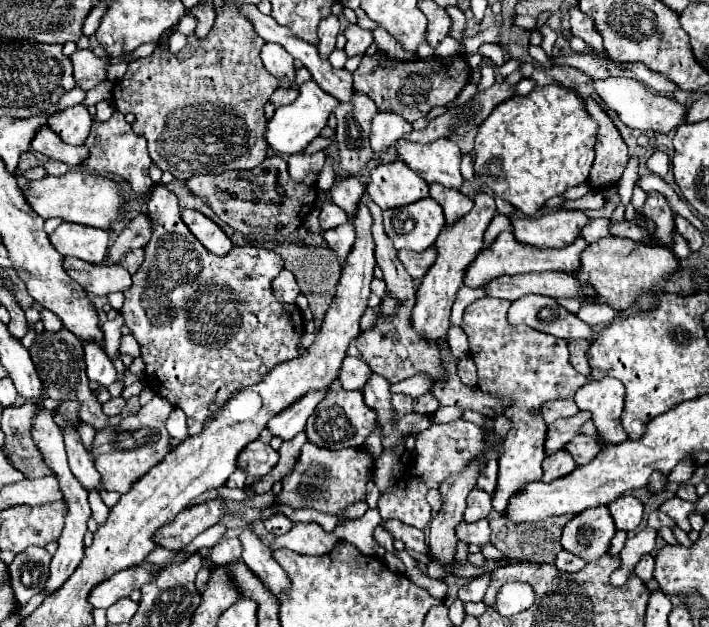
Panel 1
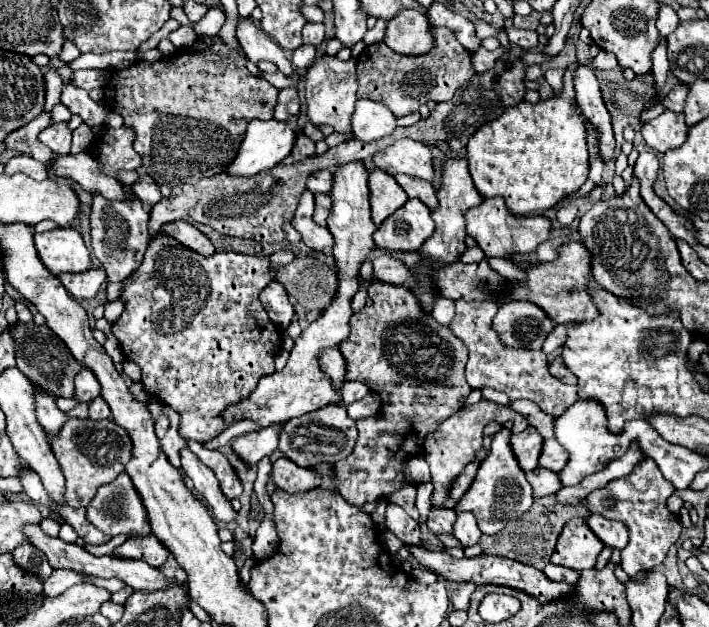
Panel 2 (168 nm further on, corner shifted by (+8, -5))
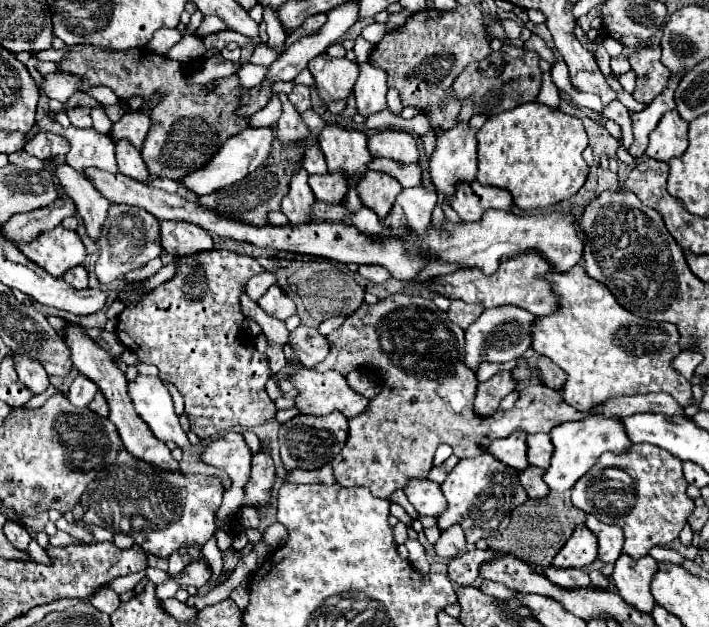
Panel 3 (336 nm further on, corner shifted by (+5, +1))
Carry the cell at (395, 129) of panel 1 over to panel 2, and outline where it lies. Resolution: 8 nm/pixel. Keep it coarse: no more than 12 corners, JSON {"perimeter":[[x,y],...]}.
{"perimeter":[[358,99],[354,137],[362,143],[392,135],[396,117],[386,105]]}

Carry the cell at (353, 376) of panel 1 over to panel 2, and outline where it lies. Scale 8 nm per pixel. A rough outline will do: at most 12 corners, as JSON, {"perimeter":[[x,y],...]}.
{"perimeter":[[338,349],[322,353],[322,371],[336,391],[346,383],[346,359]]}

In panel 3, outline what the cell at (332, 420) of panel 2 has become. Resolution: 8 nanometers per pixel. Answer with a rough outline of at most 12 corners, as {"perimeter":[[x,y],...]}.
{"perimeter":[[341,413],[279,429],[285,471],[329,465],[347,437]]}

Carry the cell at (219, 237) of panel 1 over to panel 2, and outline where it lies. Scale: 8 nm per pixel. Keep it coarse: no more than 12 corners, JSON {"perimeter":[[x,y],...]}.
{"perimeter":[[188,221],[166,223],[162,231],[204,257],[216,251]]}

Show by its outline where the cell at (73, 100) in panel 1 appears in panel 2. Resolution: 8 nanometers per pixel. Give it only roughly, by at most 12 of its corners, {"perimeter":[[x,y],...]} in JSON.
{"perimeter":[[42,111],[28,125],[6,135],[6,151],[26,153],[46,163],[52,151],[38,133],[52,125]]}

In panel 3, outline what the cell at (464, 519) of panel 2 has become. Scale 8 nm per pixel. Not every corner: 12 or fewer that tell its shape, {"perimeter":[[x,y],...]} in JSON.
{"perimeter":[[461,527],[441,533],[433,547],[439,557],[455,557],[467,547]]}

